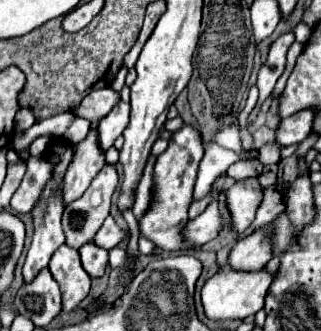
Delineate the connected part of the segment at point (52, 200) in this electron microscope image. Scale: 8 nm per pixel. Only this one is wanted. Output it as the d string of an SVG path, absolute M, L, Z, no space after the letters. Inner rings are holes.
M53 139L51 141L51 147L47 151L49 157L59 157L59 163L55 165L53 169L53 175L51 179L45 183L43 191L41 191L41 197L37 201L37 205L31 209L31 217L33 217L33 225L35 225L35 231L33 231L33 241L31 241L31 247L27 251L27 257L25 257L25 265L23 265L23 277L25 281L31 281L43 267L47 267L51 255L65 243L63 239L63 229L61 229L61 215L63 215L63 175L67 171L67 165L71 161L71 143L67 143L65 139Z

